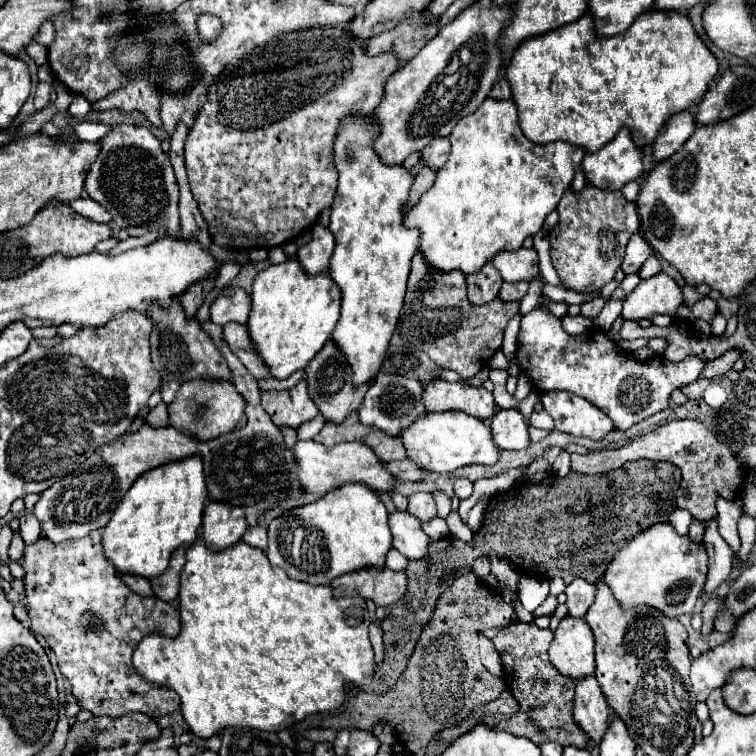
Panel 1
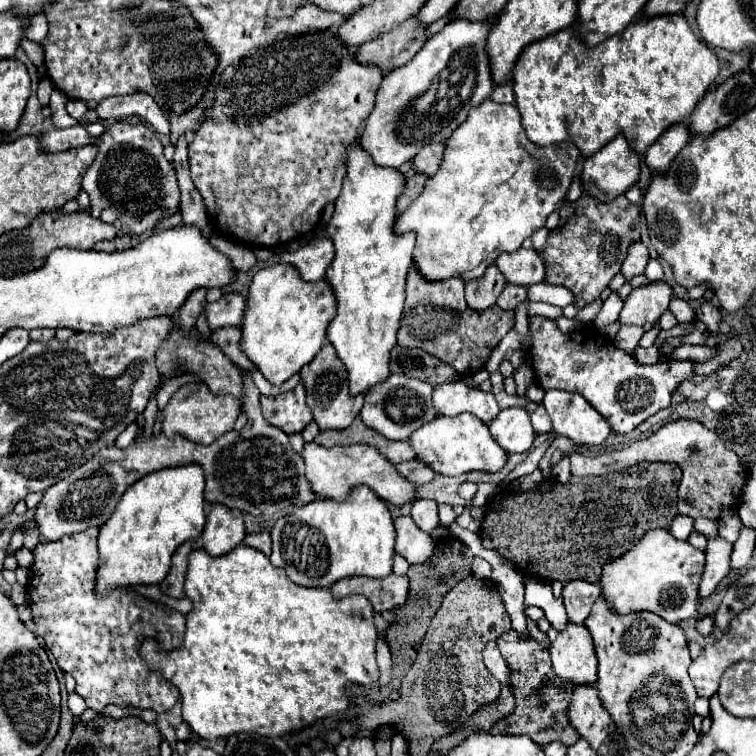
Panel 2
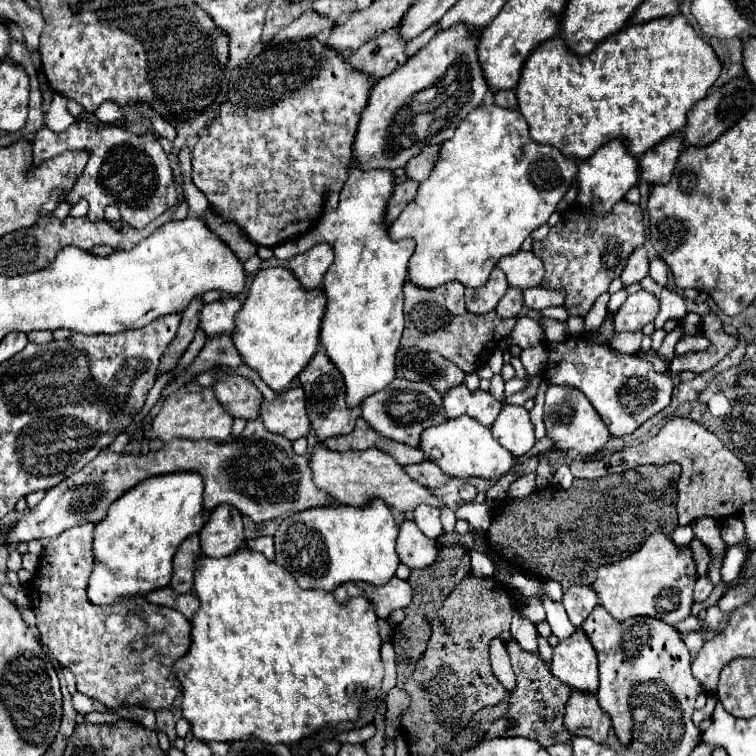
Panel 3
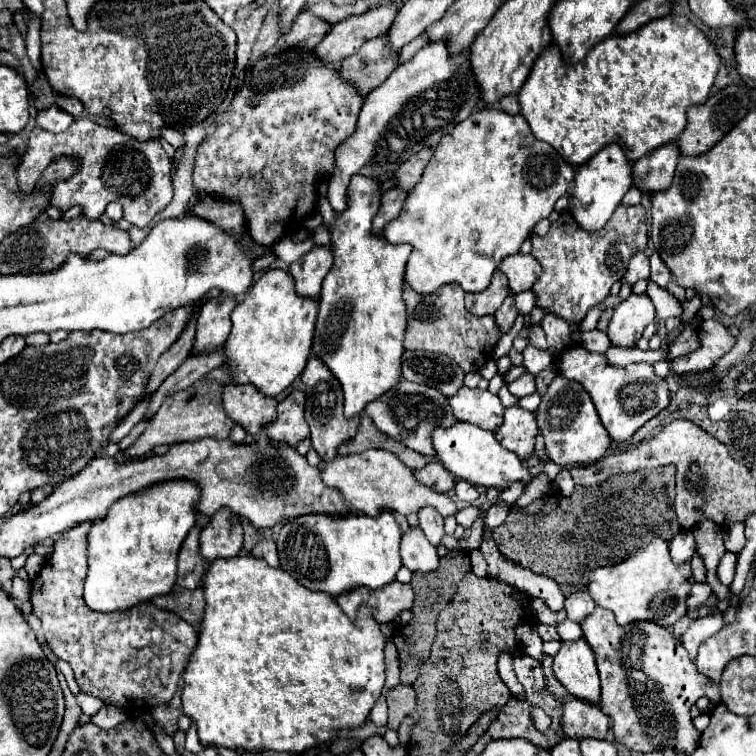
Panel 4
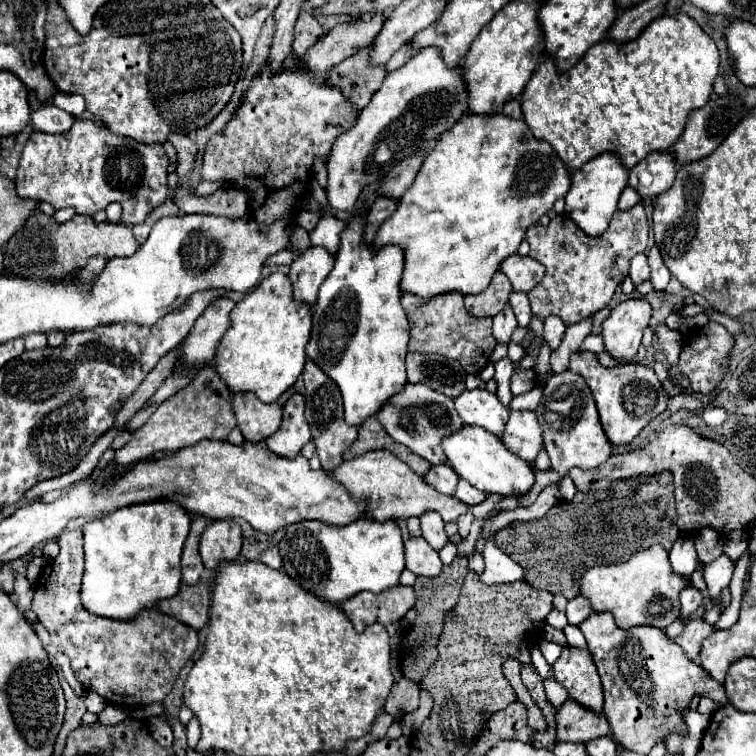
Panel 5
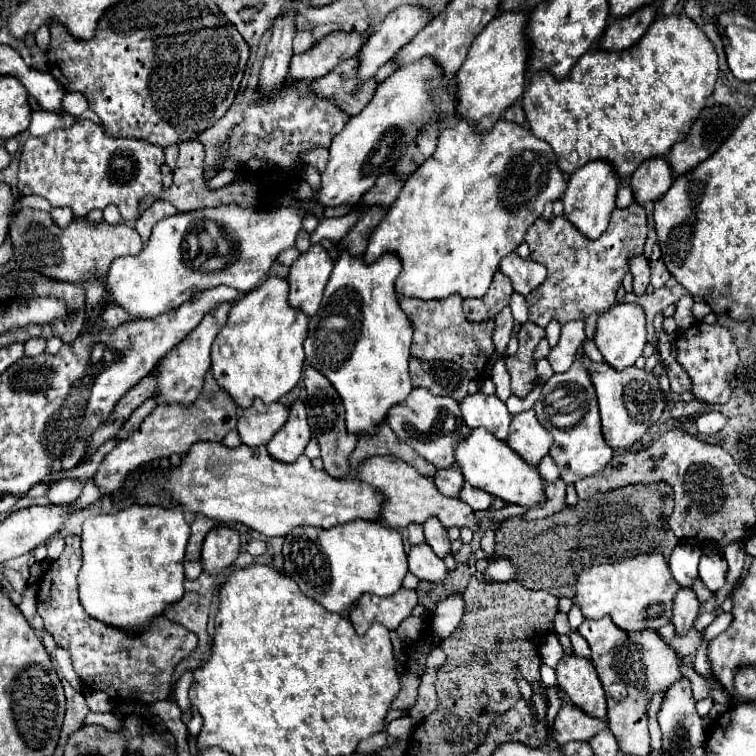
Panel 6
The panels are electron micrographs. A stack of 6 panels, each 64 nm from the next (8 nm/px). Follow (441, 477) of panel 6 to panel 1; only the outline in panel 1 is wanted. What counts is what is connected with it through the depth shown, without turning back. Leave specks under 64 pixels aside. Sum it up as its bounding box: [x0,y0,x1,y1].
[384,460,424,480]

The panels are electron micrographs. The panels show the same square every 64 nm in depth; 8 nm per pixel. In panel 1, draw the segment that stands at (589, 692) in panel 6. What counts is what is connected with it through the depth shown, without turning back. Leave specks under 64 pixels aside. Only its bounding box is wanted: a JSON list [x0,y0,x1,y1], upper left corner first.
[548,616,594,680]

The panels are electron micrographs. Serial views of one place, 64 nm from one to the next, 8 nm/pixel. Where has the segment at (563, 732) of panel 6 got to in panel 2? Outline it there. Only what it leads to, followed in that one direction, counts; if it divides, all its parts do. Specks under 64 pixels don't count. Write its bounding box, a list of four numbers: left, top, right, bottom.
[568,684,612,750]

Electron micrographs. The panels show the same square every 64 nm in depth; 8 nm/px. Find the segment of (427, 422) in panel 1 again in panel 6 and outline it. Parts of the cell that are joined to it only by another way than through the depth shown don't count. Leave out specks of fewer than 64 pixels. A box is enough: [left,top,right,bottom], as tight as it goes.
[454,428,544,506]

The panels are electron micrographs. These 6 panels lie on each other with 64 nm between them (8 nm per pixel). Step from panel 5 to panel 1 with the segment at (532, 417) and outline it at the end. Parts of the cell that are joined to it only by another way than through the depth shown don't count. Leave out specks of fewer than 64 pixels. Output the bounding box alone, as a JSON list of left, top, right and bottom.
[492,410,530,450]

